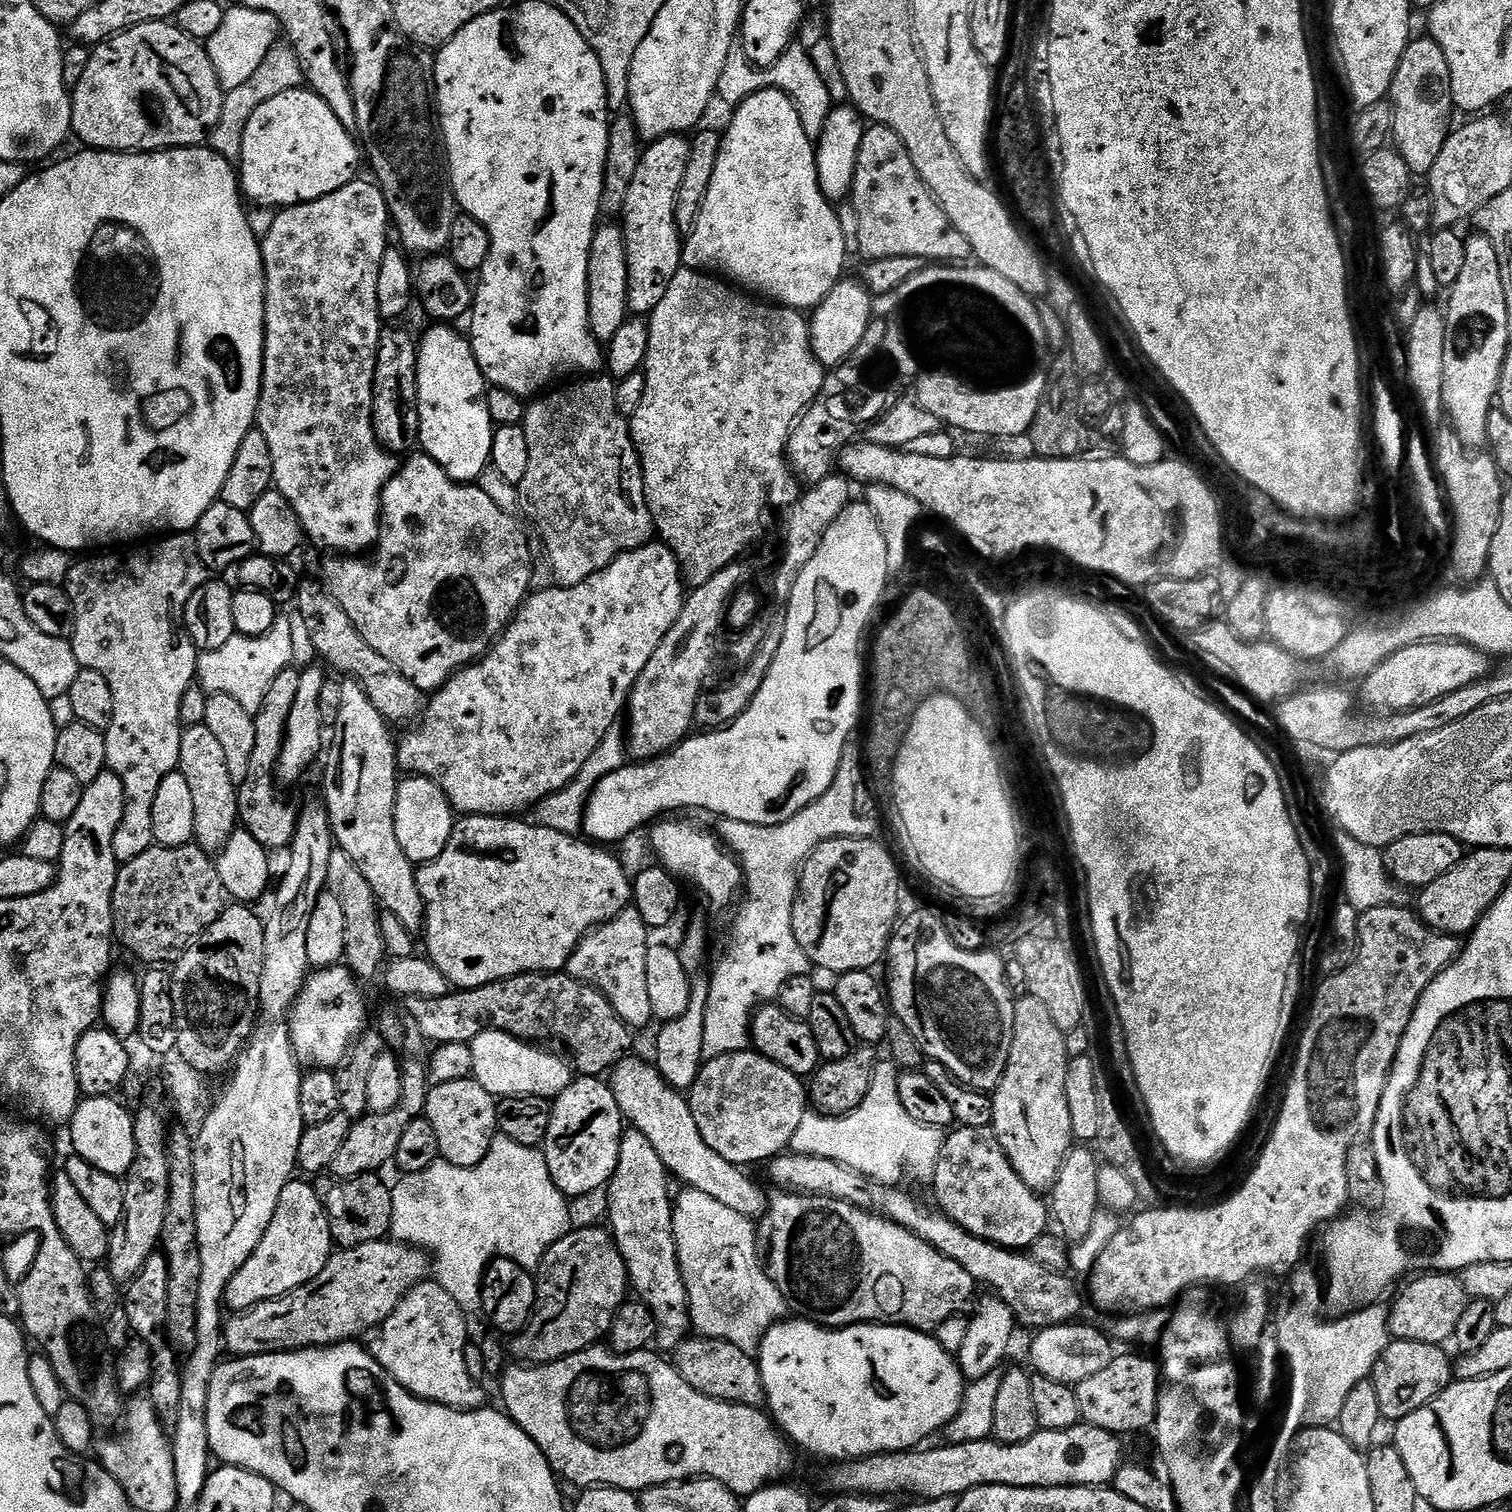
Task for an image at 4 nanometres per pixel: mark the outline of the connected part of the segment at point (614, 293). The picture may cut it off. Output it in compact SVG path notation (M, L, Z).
M604 222L597 227L588 255L588 325L594 339L607 342L618 334L618 326L629 319L628 263L624 257L624 230L619 223Z

